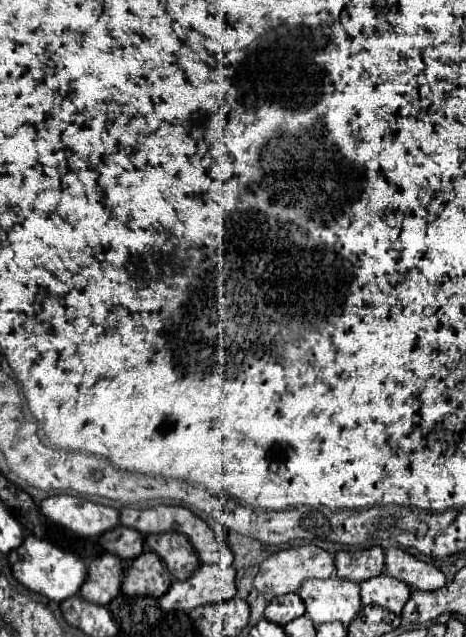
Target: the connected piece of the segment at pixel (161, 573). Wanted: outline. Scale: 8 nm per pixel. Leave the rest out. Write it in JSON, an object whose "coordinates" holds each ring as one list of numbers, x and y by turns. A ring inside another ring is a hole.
{"coordinates":[[144,552,134,558,126,570,122,592,130,596,154,596,160,598,172,584,172,578,164,562,154,552]]}

